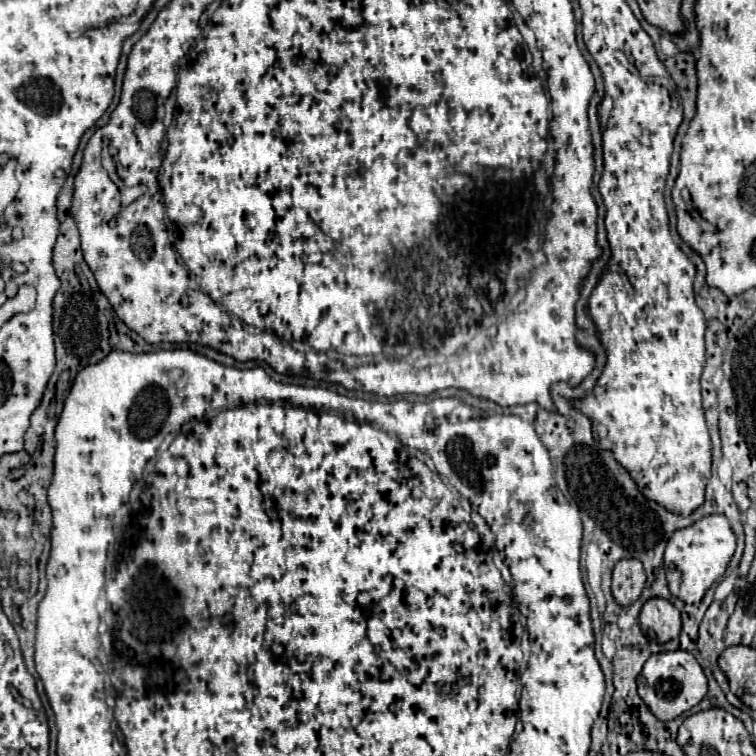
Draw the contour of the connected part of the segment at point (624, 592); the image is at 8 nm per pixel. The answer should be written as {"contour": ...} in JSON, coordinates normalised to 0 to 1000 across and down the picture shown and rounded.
{"contour":[[[825,738],[812,749],[810,757],[810,786],[820,802],[833,802],[847,791],[854,762],[849,743],[839,738]]]}

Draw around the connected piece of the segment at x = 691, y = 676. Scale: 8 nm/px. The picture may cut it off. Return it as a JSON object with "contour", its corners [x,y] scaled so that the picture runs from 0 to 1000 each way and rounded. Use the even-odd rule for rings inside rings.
{"contour":[[[905,860],[862,865],[844,894],[844,921],[860,937],[860,942],[876,955],[892,952],[902,942],[918,937],[934,921],[934,915],[937,915],[937,899],[926,878],[913,862]]]}

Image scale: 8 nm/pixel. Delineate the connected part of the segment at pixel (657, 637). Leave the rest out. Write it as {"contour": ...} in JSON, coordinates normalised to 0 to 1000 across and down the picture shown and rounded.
{"contour":[[[860,791],[847,807],[847,831],[860,847],[878,852],[897,844],[902,820],[894,802],[878,791]]]}

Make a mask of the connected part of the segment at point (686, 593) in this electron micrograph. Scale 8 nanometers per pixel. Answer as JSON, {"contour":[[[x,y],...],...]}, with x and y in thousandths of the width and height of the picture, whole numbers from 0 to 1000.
{"contour":[[[958,680],[931,683],[910,698],[894,701],[884,714],[878,730],[878,754],[884,765],[884,778],[889,788],[905,794],[907,799],[923,799],[937,778],[958,759],[974,725],[974,709]]]}

